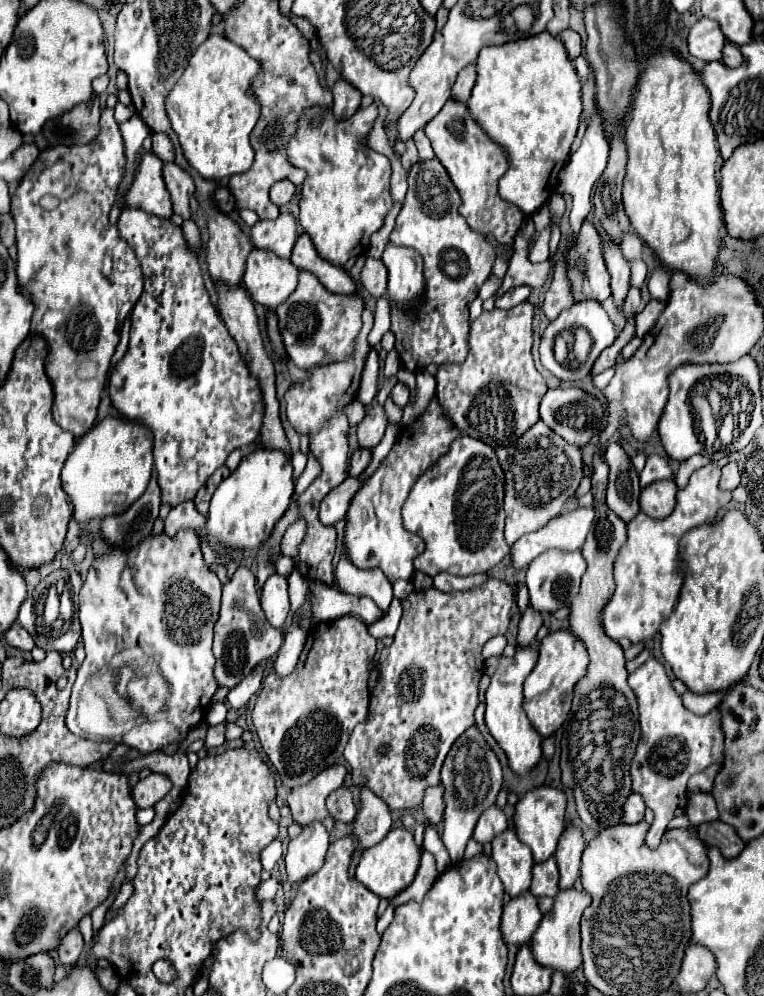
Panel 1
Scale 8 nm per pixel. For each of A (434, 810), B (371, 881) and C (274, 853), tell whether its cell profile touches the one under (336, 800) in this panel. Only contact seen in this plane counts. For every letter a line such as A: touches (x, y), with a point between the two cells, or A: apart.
A: apart
B: apart
C: apart

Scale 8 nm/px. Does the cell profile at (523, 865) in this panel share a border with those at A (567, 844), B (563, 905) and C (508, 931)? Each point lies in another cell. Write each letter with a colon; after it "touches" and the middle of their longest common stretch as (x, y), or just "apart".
A: apart
B: apart
C: touches (518, 894)

